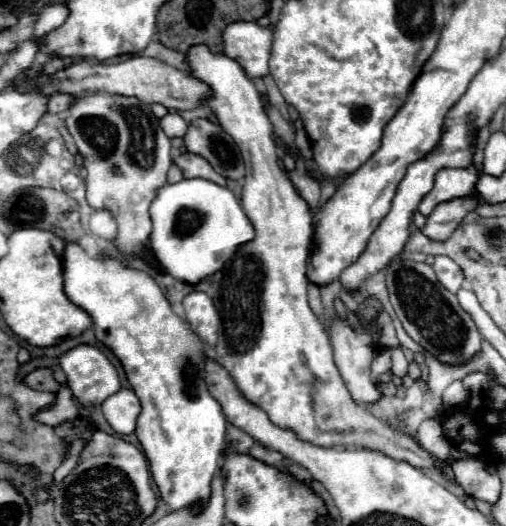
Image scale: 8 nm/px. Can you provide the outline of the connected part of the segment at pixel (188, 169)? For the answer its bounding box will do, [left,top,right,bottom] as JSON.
[175,154,225,186]

